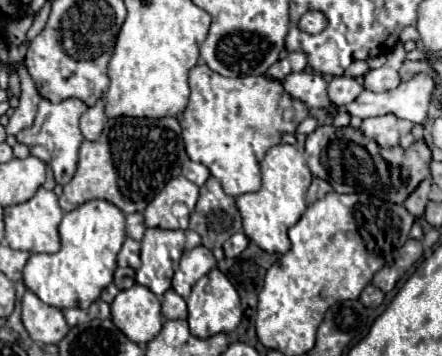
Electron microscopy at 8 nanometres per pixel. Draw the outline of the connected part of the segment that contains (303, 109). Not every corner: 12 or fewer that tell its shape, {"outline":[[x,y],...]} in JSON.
{"outline":[[191,68],[189,158],[233,198],[309,108],[267,76]]}

